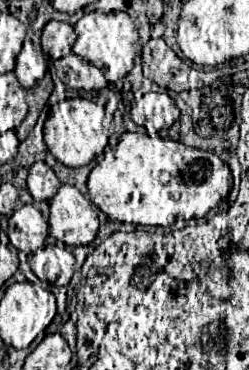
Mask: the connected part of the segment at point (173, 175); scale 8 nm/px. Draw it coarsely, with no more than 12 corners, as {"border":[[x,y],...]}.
{"border":[[123,133],[87,179],[111,219],[169,227],[231,191],[215,153]]}

